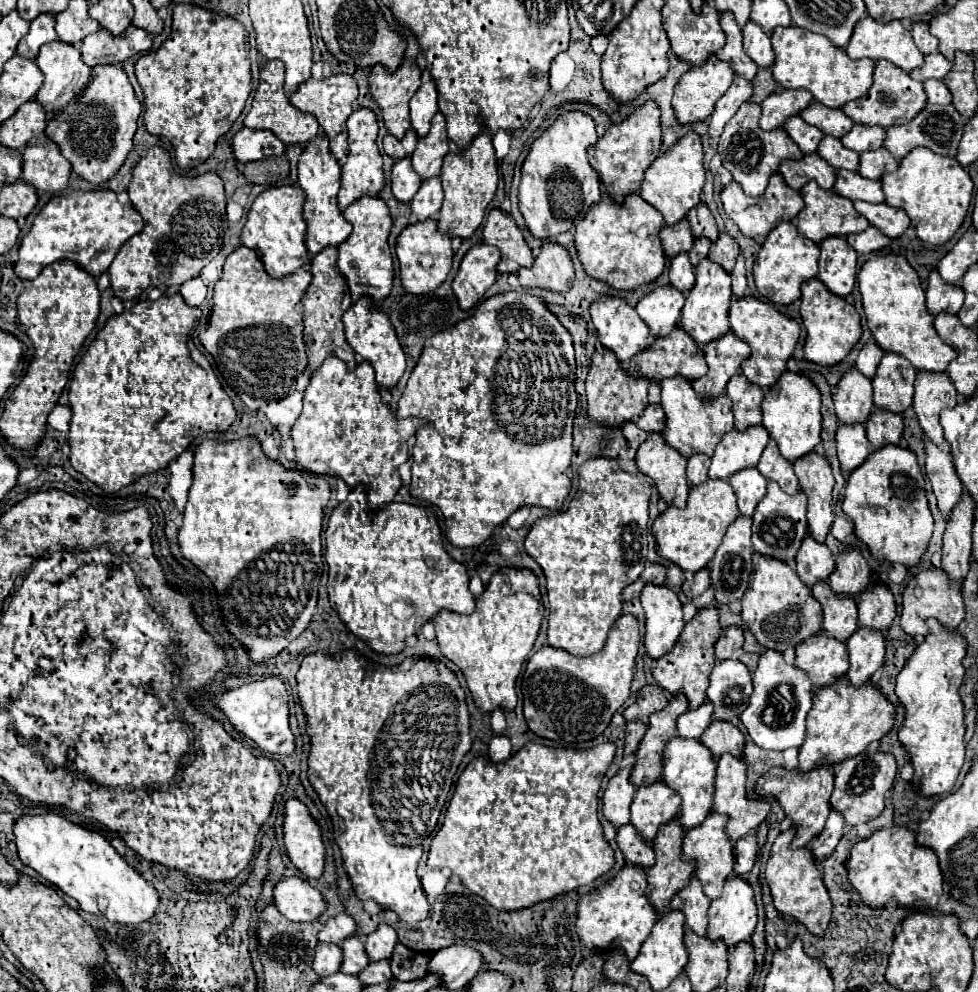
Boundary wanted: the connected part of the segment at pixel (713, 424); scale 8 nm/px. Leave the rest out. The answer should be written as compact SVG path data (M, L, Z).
M671 376L661 380L661 406L667 414L667 426L663 430L663 438L685 458L689 458L695 452L703 452L713 456L713 450L717 442L721 440L723 432L733 428L733 402L727 398L727 394L721 394L719 398L705 400L695 394L689 380L683 376Z

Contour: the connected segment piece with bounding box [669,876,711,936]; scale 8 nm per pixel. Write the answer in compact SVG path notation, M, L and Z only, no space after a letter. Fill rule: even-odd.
M691 878L689 884L685 888L681 888L673 898L671 898L671 908L673 910L683 910L685 912L685 924L695 930L699 936L703 936L707 932L707 912L709 912L709 902L705 892L703 892L703 884L699 882L699 878Z

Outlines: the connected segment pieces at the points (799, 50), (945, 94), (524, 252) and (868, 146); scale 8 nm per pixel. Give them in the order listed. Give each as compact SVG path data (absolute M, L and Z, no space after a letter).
M779 26L771 34L775 62L771 66L773 78L783 88L805 88L813 98L829 108L843 108L847 102L865 96L873 84L873 66L869 58L851 60L847 52L835 46L827 36L807 32L799 26Z
M925 80L923 88L925 88L925 94L927 94L927 102L931 102L931 104L951 104L953 96L941 80Z
M493 208L489 212L483 228L483 242L501 250L497 272L517 272L519 268L533 264L533 254L523 238L523 232L519 230L515 218L501 208Z
M853 124L853 128L841 138L843 146L855 152L865 152L865 150L875 150L883 144L883 134L881 126L863 126L863 124Z

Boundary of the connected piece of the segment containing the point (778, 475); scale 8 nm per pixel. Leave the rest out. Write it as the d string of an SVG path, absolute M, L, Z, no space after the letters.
M773 440L767 442L757 468L761 470L761 474L767 480L779 482L779 486L787 494L795 494L799 490L799 482L797 482L797 476L793 472L793 464L779 454L779 448L777 448L777 444Z

